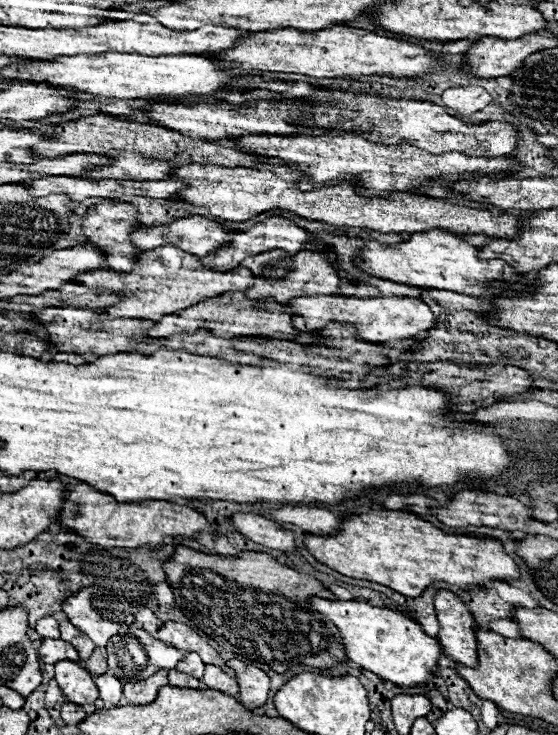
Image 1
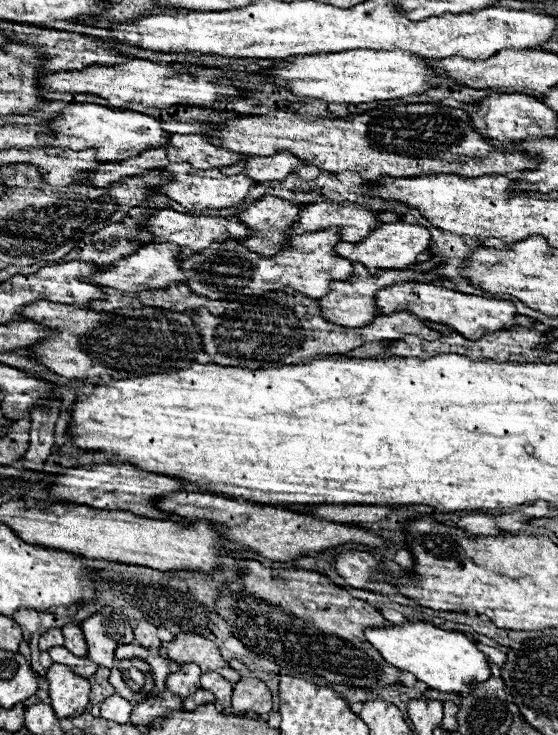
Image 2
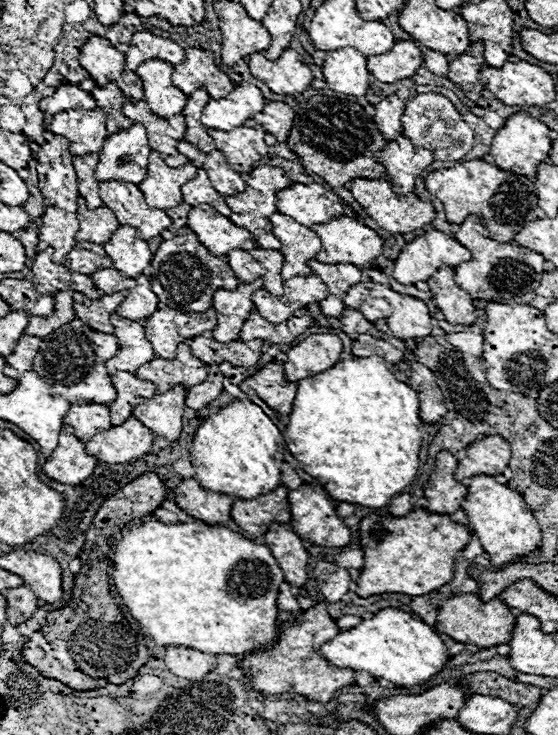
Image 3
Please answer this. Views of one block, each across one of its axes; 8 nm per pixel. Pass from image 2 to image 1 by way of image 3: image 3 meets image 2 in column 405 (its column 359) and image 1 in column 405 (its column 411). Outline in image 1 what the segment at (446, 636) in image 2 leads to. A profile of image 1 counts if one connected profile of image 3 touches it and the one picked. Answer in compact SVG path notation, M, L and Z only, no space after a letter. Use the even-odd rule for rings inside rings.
M312 596L310 604L318 608L318 612L334 620L334 624L338 624L338 630L342 632L342 642L348 650L348 658L362 668L378 674L382 680L394 682L398 686L418 686L434 678L434 668L438 666L444 648L436 638L428 636L422 626L410 616L358 600L334 602Z

